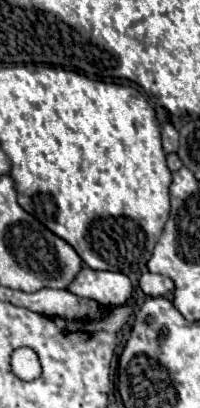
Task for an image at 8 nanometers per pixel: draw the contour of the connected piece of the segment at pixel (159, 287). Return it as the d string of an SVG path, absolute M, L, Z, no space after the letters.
M144 272L138 280L138 286L146 296L166 296L174 290L174 282L170 282L170 278L152 272Z

